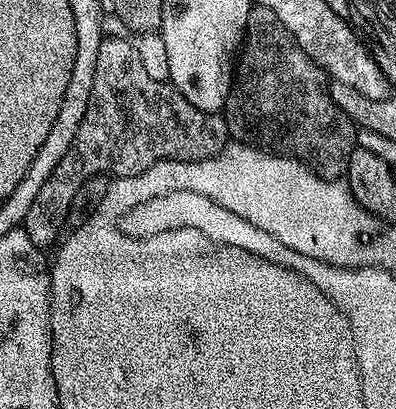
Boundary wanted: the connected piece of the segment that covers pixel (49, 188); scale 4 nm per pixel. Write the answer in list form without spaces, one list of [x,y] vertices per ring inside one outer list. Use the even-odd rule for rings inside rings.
[[[119,35],[112,39],[100,38],[85,117],[81,117],[81,125],[77,125],[77,133],[69,149],[63,154],[61,161],[57,161],[53,173],[45,177],[45,185],[37,189],[37,197],[33,197],[33,205],[29,205],[23,218],[22,229],[29,233],[29,241],[33,241],[33,245],[47,249],[51,242],[54,244],[64,234],[69,205],[73,205],[77,189],[81,189],[89,176],[136,175],[145,173],[149,165],[157,165],[161,161],[205,161],[214,155],[220,155],[228,142],[227,122],[223,120],[222,114],[202,111],[197,109],[197,105],[189,105],[189,101],[185,101],[185,97],[170,82],[153,81],[153,77],[145,73],[145,65],[141,65],[141,57],[137,57],[137,49],[130,38],[122,39]]]

